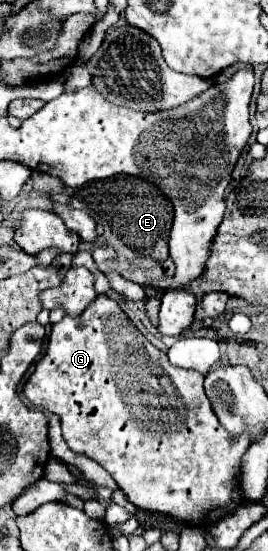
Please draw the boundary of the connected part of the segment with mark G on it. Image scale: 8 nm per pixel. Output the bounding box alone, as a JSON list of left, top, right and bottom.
[23,295,249,527]

